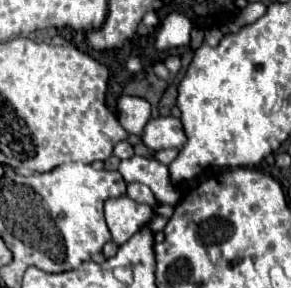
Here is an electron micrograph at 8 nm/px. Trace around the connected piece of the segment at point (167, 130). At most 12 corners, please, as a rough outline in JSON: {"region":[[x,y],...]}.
{"region":[[175,116],[149,120],[143,144],[151,150],[181,148],[187,136]]}

